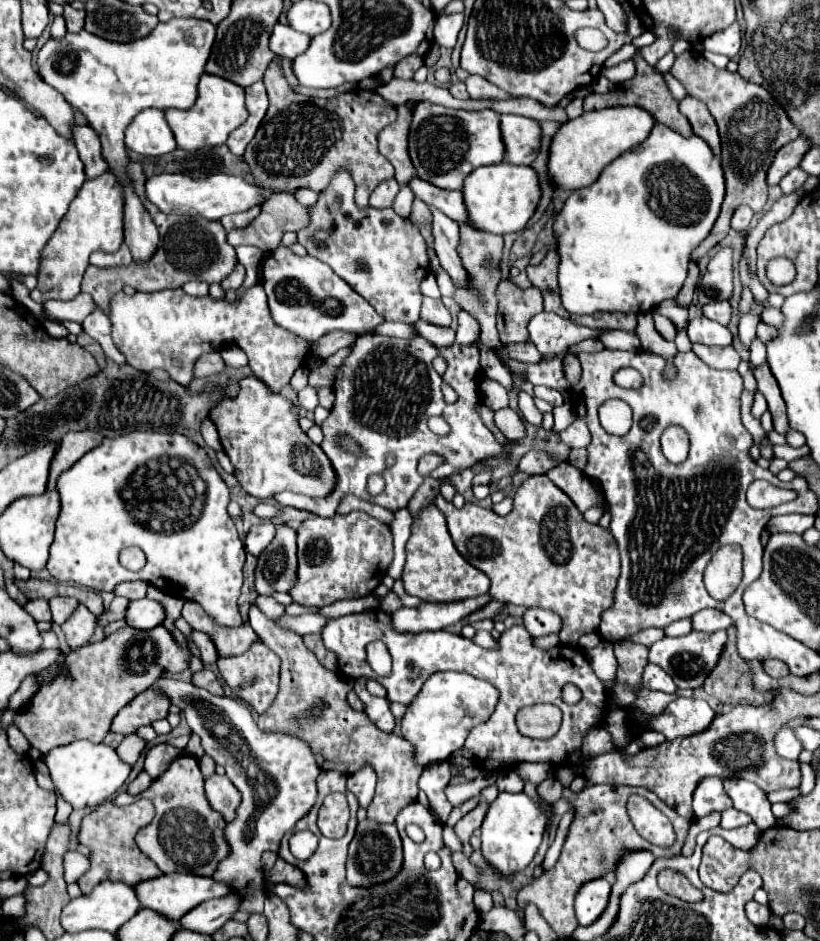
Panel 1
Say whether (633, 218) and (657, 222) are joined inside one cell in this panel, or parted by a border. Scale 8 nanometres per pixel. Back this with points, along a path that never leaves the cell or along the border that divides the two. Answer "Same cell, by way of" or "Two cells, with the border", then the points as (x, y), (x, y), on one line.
Same cell, by way of (643, 227)

